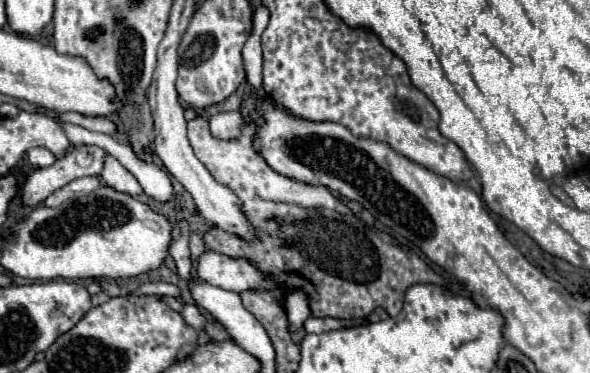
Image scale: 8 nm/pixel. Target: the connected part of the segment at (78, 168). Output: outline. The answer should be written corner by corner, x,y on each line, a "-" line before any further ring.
75,146
63,158
55,160
53,166
39,168
23,180
21,184
23,202
35,206
57,188
81,176
99,176
103,170
105,156
107,152
99,146

